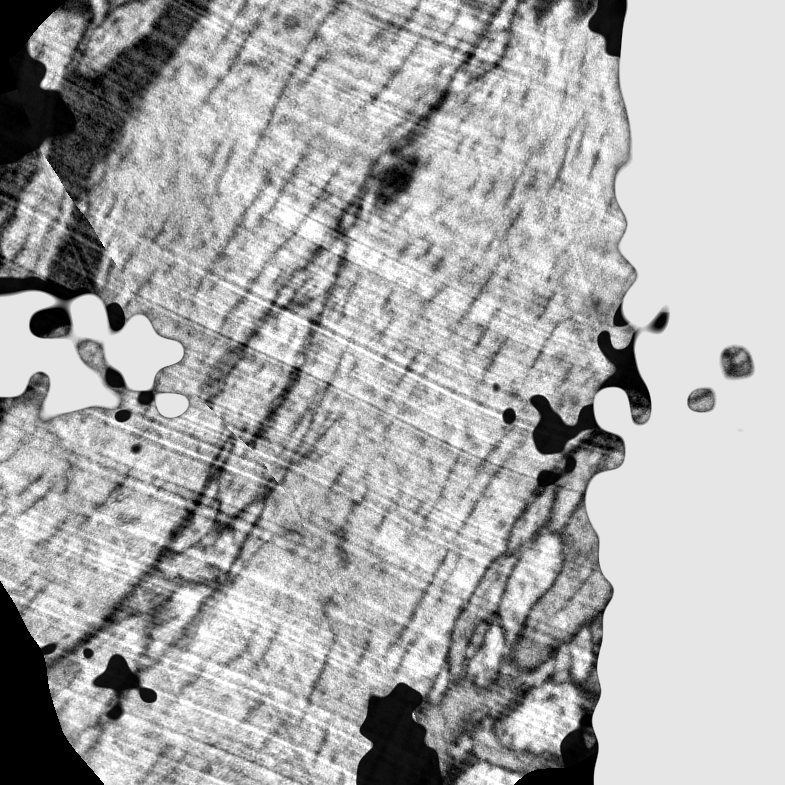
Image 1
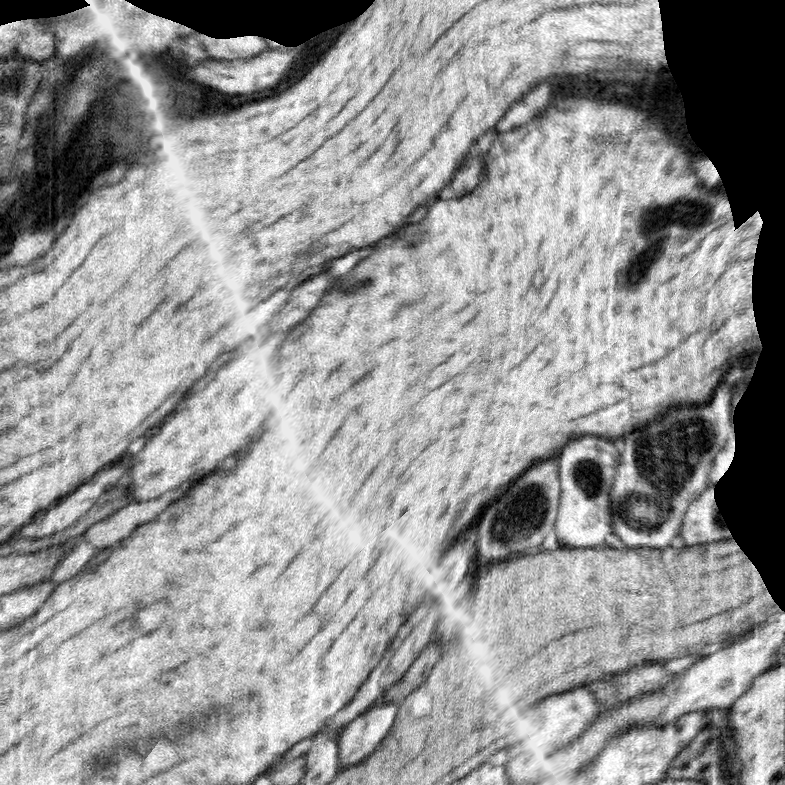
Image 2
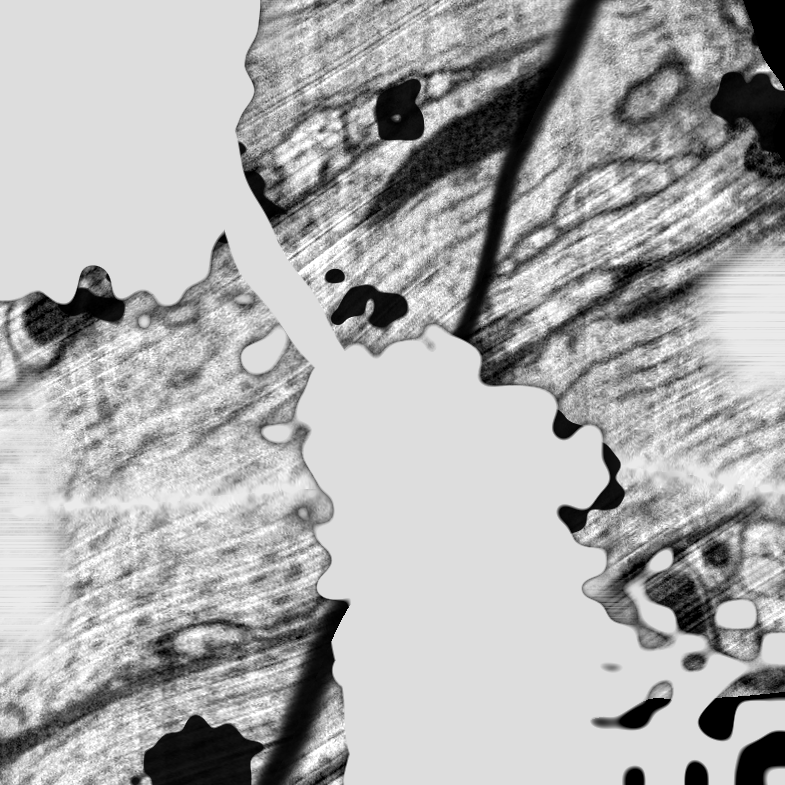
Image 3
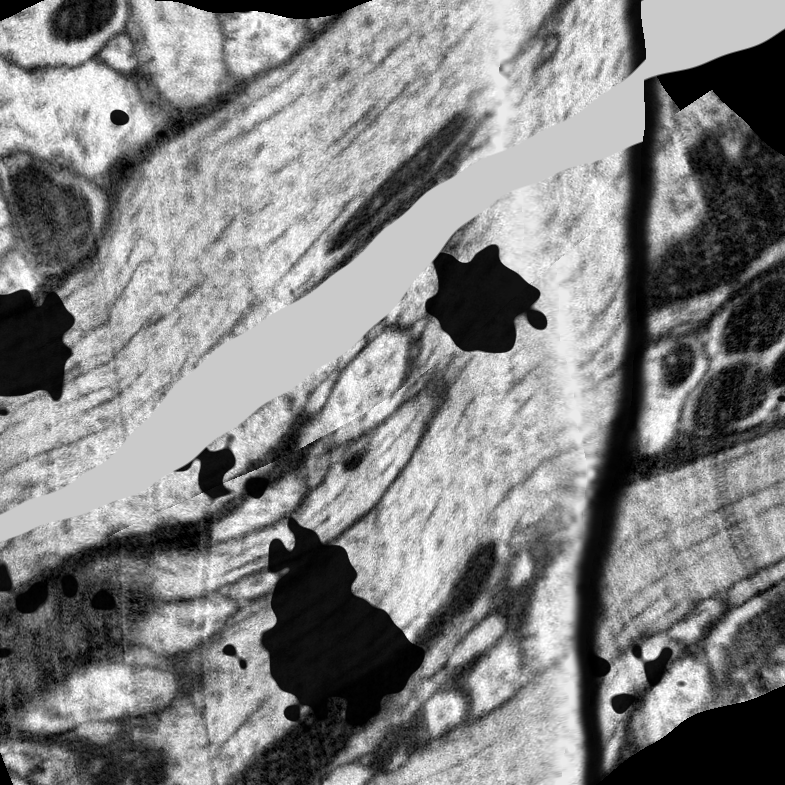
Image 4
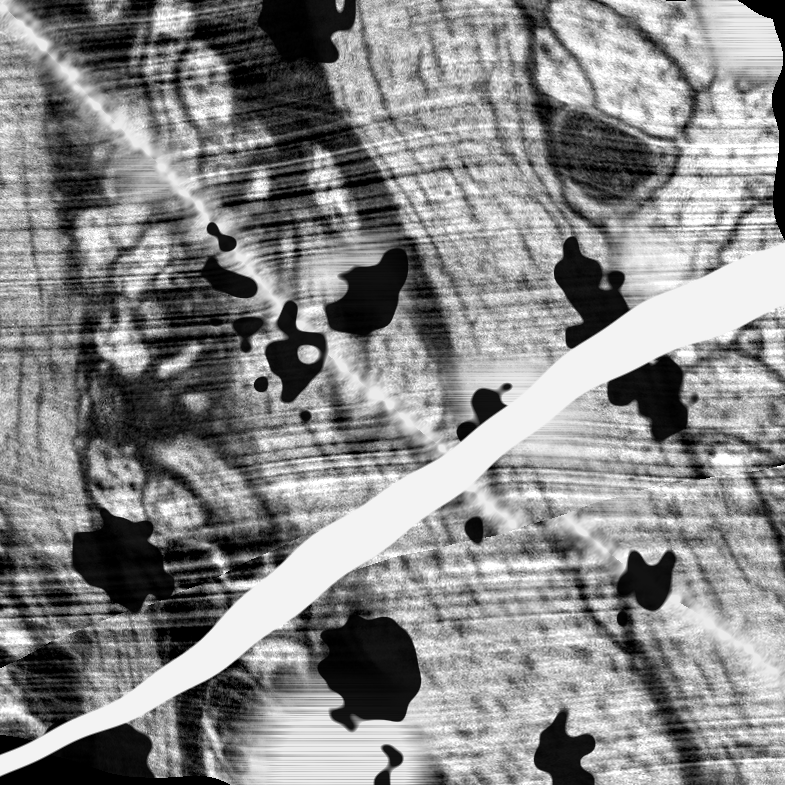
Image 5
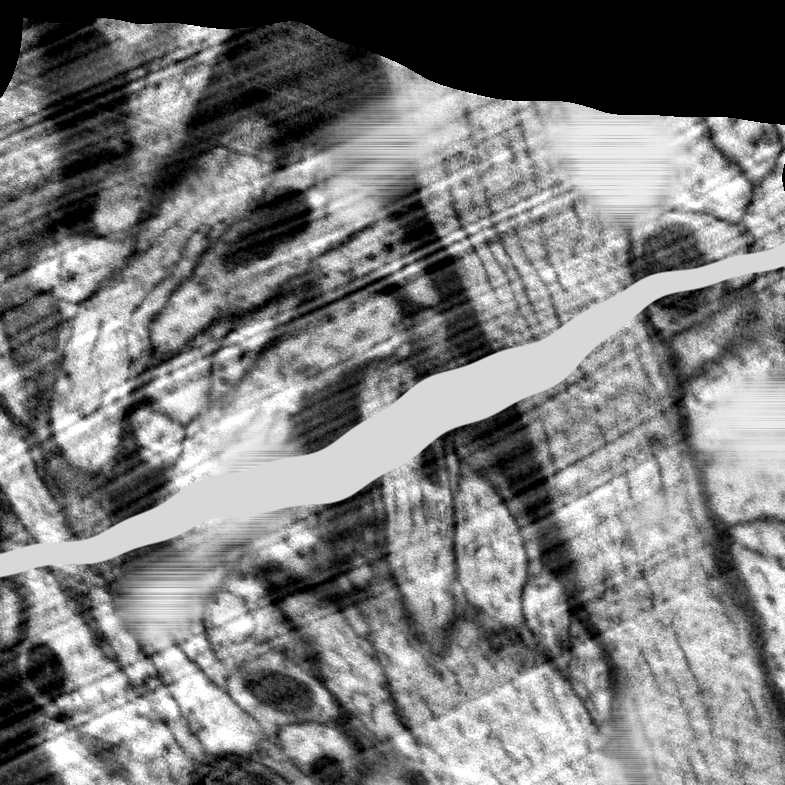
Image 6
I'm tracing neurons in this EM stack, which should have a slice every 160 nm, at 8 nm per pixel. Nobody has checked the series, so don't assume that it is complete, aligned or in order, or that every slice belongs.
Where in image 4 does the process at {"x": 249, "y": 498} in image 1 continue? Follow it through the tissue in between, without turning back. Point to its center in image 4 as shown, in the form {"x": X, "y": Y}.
{"x": 360, "y": 403}

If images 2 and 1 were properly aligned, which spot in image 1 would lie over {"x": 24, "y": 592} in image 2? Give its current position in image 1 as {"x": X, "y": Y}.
{"x": 208, "y": 603}

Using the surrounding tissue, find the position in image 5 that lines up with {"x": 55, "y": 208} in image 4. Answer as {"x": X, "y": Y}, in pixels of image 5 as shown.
{"x": 622, "y": 168}

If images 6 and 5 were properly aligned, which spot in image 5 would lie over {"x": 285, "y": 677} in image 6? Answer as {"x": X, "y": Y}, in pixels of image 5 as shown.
{"x": 218, "y": 567}

